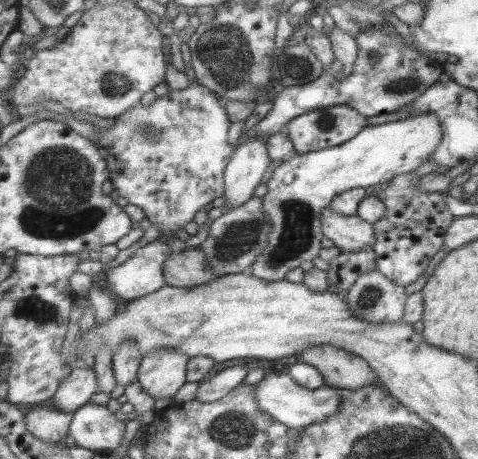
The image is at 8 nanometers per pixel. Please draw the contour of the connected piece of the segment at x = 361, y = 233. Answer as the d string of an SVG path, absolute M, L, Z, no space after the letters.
M331 205L321 212L321 230L342 252L359 252L375 244L373 224L357 214L339 214Z

